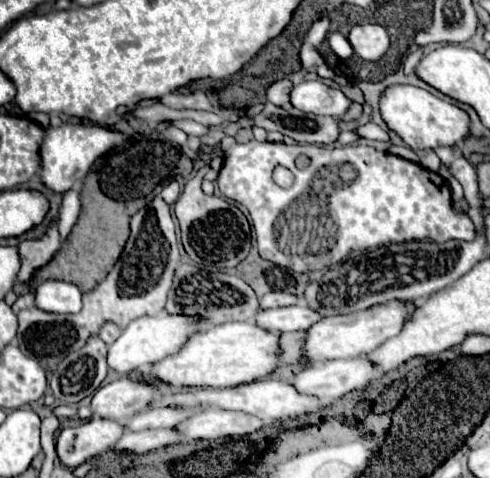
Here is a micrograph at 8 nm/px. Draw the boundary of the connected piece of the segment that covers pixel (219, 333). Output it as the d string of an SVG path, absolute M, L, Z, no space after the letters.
M227 322L207 332L197 332L175 356L153 366L149 378L173 386L213 386L229 388L249 384L273 374L281 366L279 332L265 330L255 322Z

